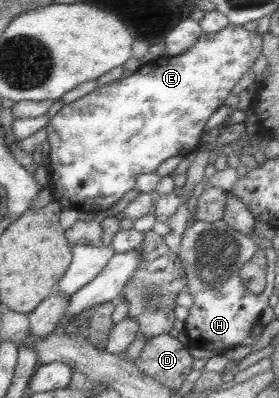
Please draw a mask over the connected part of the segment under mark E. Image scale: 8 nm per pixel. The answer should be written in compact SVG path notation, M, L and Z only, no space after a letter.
M226 25L220 32L214 34L201 34L196 42L184 54L170 56L166 54L162 57L156 57L147 63L141 64L132 74L127 77L120 77L118 80L94 87L92 92L85 94L62 105L62 107L49 119L45 126L47 132L47 140L49 142L48 171L49 183L53 201L61 208L70 208L80 212L94 212L95 214L107 213L108 210L116 203L124 194L136 188L136 178L140 174L155 173L156 168L162 164L167 158L183 155L184 158L195 149L200 147L200 137L204 130L204 122L208 120L208 116L214 112L222 101L230 94L230 89L236 84L239 78L254 64L256 57L261 54L261 35L256 31L245 30L241 26Z

